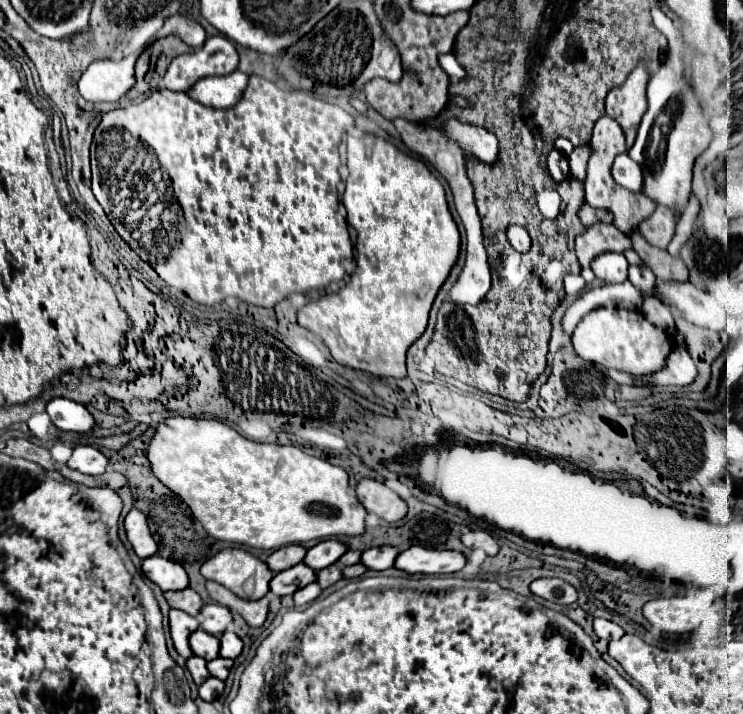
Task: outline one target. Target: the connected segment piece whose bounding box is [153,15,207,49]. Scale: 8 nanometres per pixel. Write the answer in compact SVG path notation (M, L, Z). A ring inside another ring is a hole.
M173 15L173 17L165 19L163 27L153 37L157 39L157 37L165 37L169 33L177 33L193 49L199 49L207 39L205 29L197 21L193 21L193 19L185 17L185 15Z

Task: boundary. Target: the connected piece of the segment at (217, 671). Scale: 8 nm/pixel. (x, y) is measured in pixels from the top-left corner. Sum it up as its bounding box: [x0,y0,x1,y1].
[207,657,233,681]

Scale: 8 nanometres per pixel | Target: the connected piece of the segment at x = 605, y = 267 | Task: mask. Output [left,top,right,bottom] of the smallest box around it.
[591,253,627,283]

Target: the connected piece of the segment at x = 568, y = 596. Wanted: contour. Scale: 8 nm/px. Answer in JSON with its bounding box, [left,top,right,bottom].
[531,579,577,605]

